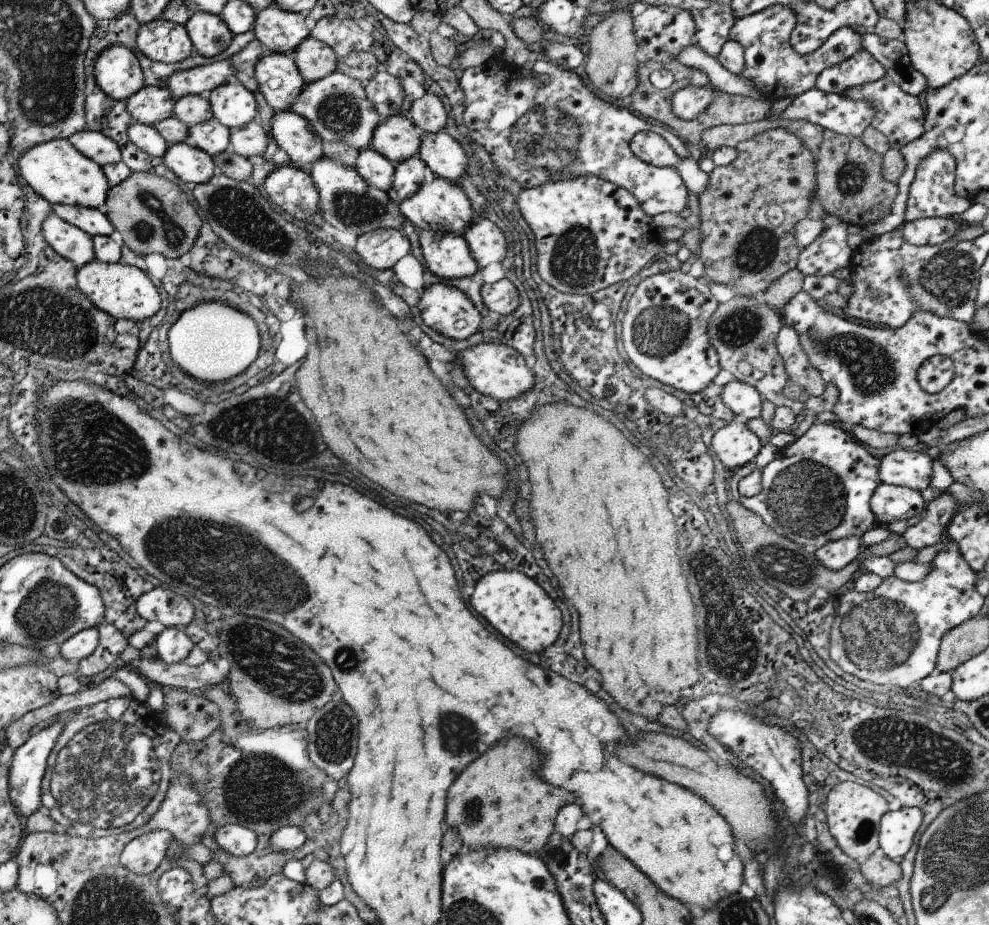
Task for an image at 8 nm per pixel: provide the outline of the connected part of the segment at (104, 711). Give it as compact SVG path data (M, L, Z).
M128 695L100 701L58 718L64 722L63 729L50 750L41 784L42 808L55 820L54 831L97 839L145 825L167 795L174 774L168 762L173 760L181 736L166 726L148 704Z

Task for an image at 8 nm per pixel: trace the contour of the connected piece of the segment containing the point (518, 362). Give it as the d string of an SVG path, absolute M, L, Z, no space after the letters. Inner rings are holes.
M482 342L473 345L459 353L456 358L462 364L462 370L466 374L466 380L482 394L492 396L496 400L508 400L514 398L526 390L533 389L534 372L526 366L524 358L512 347L502 343Z

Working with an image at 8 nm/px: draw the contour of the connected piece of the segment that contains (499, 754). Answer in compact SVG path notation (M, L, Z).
M508 736L508 740L504 740L500 746L496 744L494 748L490 748L458 776L458 780L448 790L445 820L450 827L457 830L465 849L516 849L534 855L545 845L555 831L556 812L564 804L572 802L572 794L540 780L536 772L538 762L540 758L536 748L532 748L520 738Z

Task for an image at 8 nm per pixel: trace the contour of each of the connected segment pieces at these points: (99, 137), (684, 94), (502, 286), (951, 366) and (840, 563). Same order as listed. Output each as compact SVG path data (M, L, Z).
M85 130L69 136L68 140L84 156L96 161L96 164L101 167L110 166L122 160L122 149L119 144L116 144L116 141L112 140L111 137L104 136L104 133Z
M686 87L674 93L671 110L681 119L693 119L703 112L713 100L710 88Z
M506 278L490 285L484 283L481 297L488 310L499 312L501 315L507 315L506 312L512 312L518 306L518 290Z
M934 355L922 363L916 379L922 390L928 394L941 392L955 377L955 364L944 355Z
M850 537L836 542L830 541L817 549L813 555L824 568L836 572L856 560L862 549L861 541Z

